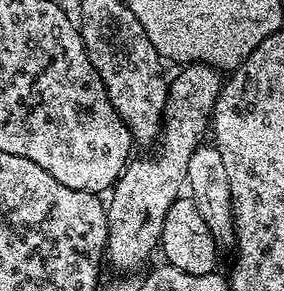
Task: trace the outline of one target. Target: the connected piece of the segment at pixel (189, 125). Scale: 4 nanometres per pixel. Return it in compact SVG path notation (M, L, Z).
M187 63L181 68L178 76L169 80L168 101L162 114L162 132L156 136L152 150L154 155L146 155L143 159L131 158L126 165L118 182L114 184L106 203L106 220L108 221L108 237L106 238L105 262L115 267L118 273L134 273L136 269L149 257L155 254L162 238L164 217L168 209L183 194L186 187L186 170L188 157L203 142L202 134L207 134L208 120L214 113L214 106L218 95L222 92L224 75L219 68L209 67L206 63Z

